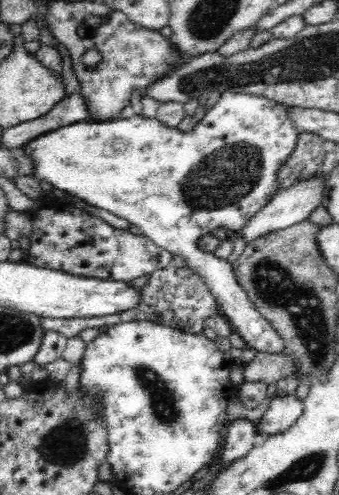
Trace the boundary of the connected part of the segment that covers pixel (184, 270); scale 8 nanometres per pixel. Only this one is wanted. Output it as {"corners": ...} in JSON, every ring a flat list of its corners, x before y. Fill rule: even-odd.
{"corners":[[173,254,171,263,166,268,155,270,144,286,139,291,139,302,131,310,123,310,109,316,95,316,93,318,53,319,40,318,42,327,49,332,57,332,65,338,80,336,80,333,100,326,113,326,120,322,129,322,132,319,170,326,186,334,200,334,205,327,205,316,219,314,218,304,215,302,207,283,201,276,193,273,183,257]]}

